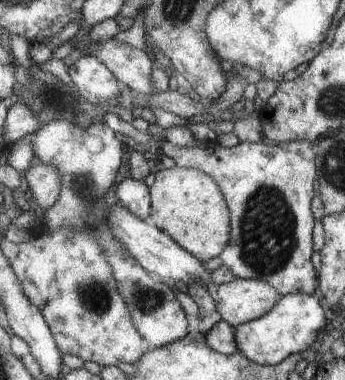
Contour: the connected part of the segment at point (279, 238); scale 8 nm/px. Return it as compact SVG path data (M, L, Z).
M162 140L160 154L172 157L177 166L195 168L209 174L219 186L229 208L229 243L220 258L236 278L267 281L283 297L297 291L317 291L317 273L311 265L311 255L315 251L311 241L311 227L315 227L311 199L315 195L313 183L315 177L319 177L319 171L315 171L315 153L311 151L309 141L275 142L275 145L262 141L239 142L233 147L222 147L215 142L200 147L181 147Z

